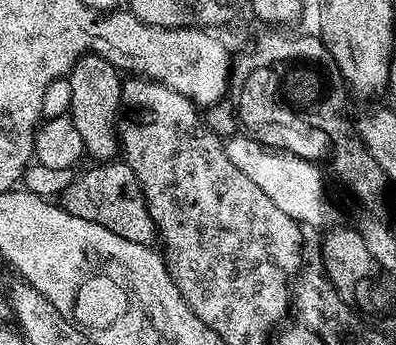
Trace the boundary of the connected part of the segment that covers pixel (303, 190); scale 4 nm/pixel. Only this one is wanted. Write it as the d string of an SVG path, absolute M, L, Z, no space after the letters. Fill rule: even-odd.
M238 134L224 142L229 161L261 188L285 215L305 227L331 227L338 222L337 213L325 193L320 168L314 162L290 153L269 150L246 134Z

